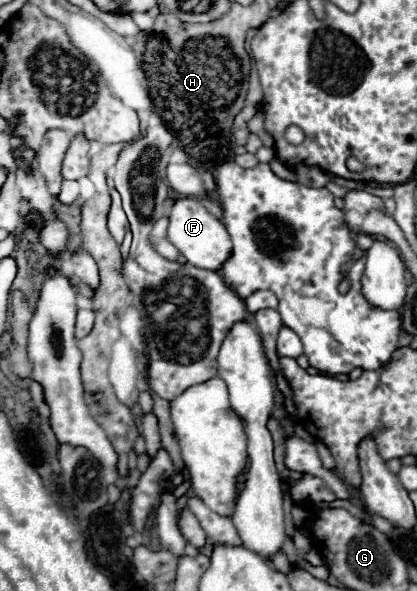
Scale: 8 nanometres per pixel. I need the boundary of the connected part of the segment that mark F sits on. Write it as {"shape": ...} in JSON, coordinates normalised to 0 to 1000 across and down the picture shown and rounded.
{"shape":[[[432,333],[417,340],[408,354],[408,381],[403,381],[403,404],[427,418],[427,425],[451,438],[456,448],[523,459],[532,445],[556,428],[556,411],[547,391],[537,387],[532,374],[523,374],[475,337]]]}

